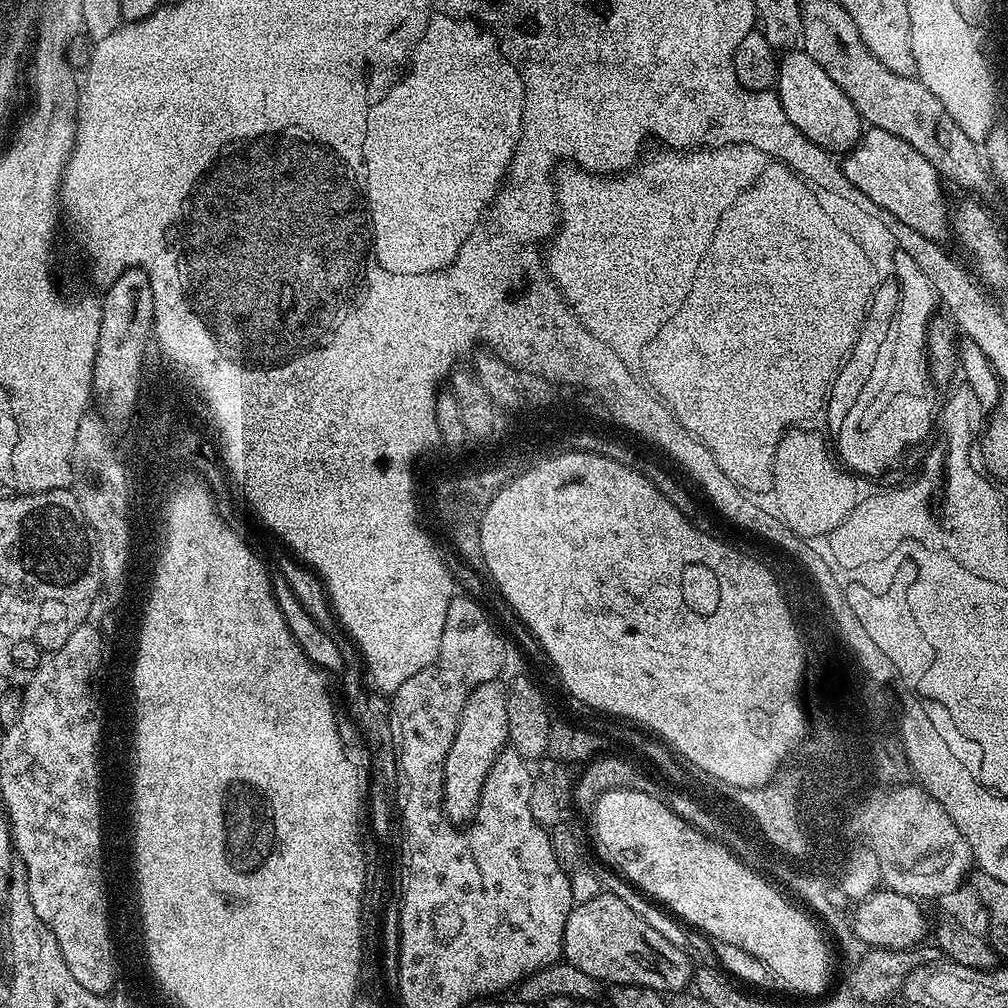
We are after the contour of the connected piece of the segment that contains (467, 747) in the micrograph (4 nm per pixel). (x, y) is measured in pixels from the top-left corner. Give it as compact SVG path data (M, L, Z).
M502 681L482 682L466 698L466 706L462 706L462 718L444 763L444 815L457 826L467 825L475 816L486 778L497 767L499 752L509 743L507 696Z

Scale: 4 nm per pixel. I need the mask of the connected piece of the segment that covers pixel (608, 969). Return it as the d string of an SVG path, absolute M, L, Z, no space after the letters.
M601 894L598 898L590 898L590 902L582 902L573 907L570 918L566 918L563 959L608 986L637 984L650 986L650 990L665 994L680 994L694 980L693 957L654 930L631 903L622 902L621 897L611 894Z

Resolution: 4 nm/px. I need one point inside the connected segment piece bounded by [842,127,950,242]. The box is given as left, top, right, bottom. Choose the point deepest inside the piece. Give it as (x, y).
(890, 172)

